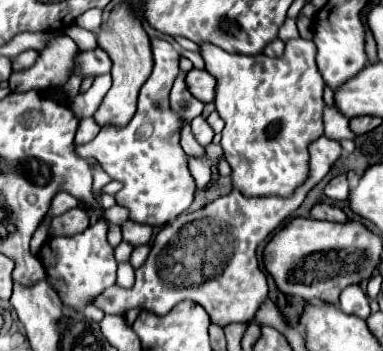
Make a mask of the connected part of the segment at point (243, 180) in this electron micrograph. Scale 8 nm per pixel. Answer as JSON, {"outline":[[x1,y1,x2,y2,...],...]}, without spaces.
{"outline":[[290,39,280,57,268,57,264,53,256,57,234,55,216,45,202,45,200,53,206,71,216,79,214,103,226,123,220,145,232,167,232,189,240,189,246,197,290,197,308,179,308,145,324,135,324,81,314,61,314,43,306,39]]}

